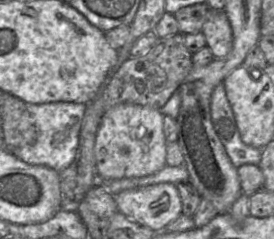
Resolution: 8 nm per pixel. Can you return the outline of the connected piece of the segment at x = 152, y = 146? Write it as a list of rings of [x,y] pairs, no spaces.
[[[122,103],[108,109],[102,117],[95,140],[94,157],[98,178],[108,181],[143,177],[164,168],[167,142],[163,121],[163,113],[152,107]]]

